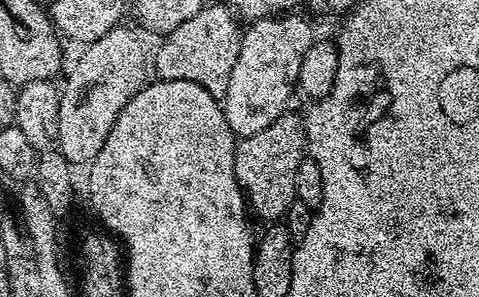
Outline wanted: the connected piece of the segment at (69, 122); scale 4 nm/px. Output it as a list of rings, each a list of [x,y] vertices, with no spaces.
[[[128,25],[115,27],[98,41],[83,48],[84,53],[65,72],[61,107],[65,123],[61,126],[60,145],[63,156],[73,165],[91,164],[106,143],[114,121],[122,109],[143,88],[150,75],[150,59],[137,33]]]

